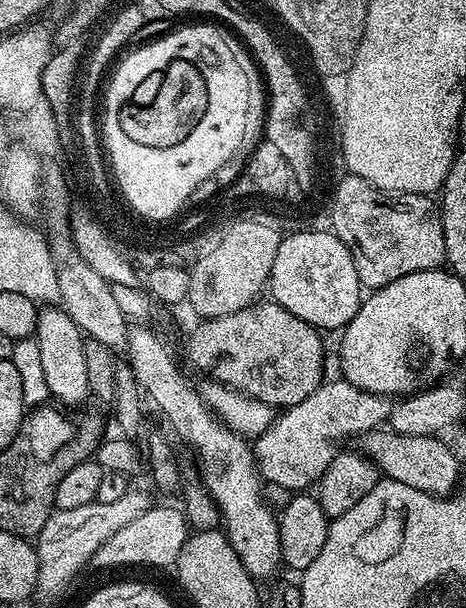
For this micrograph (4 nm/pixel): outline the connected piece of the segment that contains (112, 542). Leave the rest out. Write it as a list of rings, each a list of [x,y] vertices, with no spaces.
[[[153,505],[146,513],[142,513],[142,517],[130,521],[130,525],[122,525],[118,533],[110,536],[100,546],[98,553],[94,553],[92,563],[100,567],[128,567],[131,563],[141,563],[144,567],[171,568],[189,534],[188,520],[179,506]]]

